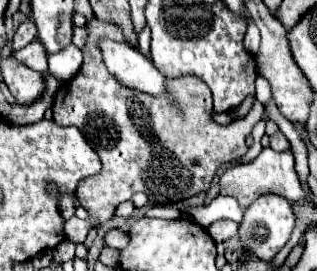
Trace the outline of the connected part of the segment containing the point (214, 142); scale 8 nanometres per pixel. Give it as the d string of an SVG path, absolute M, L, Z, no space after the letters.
M86 23L86 29L88 29L88 41L82 47L84 63L82 63L80 71L74 75L74 79L70 79L56 91L54 105L52 105L54 121L62 127L68 127L68 125L78 127L82 131L82 135L86 137L86 141L94 147L94 151L100 153L100 161L102 161L102 171L94 177L82 179L76 187L76 197L80 199L80 205L88 211L90 219L86 219L86 221L70 219L70 225L66 221L64 233L72 243L84 243L90 229L94 229L94 225L102 225L102 223L110 221L116 207L124 201L130 201L134 193L146 193L150 203L166 205L166 203L182 201L182 199L188 199L202 191L208 191L216 171L222 165L240 159L248 151L246 137L252 133L254 125L262 119L262 111L264 111L262 103L256 101L244 119L234 119L226 127L218 125L212 119L212 93L198 77L166 78L166 85L170 89L170 95L174 97L174 103L170 103L168 97L156 98L142 93L142 91L122 87L106 71L106 65L102 63L102 51L98 47L98 43L102 39L128 43L122 27L116 23Z

